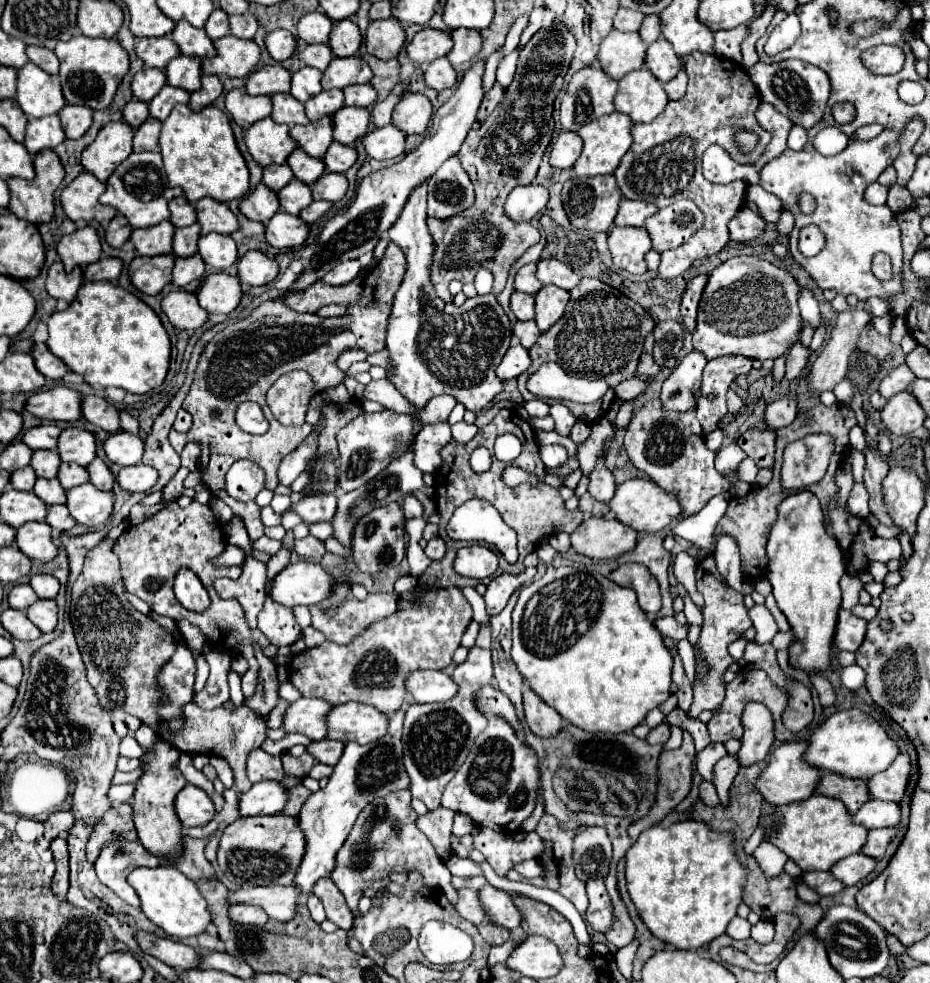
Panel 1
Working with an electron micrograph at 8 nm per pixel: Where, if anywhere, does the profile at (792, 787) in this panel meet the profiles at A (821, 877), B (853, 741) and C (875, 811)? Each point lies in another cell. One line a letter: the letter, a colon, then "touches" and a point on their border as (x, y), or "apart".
A: apart
B: touches (808, 760)
C: apart

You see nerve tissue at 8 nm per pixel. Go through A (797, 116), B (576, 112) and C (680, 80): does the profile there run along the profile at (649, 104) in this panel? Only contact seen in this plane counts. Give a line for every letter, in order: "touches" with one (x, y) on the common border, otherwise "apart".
A: apart
B: touches (615, 95)
C: touches (665, 91)

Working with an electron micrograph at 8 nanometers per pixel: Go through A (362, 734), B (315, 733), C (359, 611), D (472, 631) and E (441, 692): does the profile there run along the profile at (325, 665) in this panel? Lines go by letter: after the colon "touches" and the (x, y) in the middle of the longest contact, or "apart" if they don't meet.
A: touches (366, 703)
B: touches (321, 698)
C: touches (361, 631)
D: touches (463, 632)
E: touches (413, 672)

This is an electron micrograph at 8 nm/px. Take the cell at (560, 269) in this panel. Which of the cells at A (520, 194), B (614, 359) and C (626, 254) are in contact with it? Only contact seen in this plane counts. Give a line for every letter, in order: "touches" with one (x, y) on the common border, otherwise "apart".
A: apart
B: touches (576, 284)
C: apart

